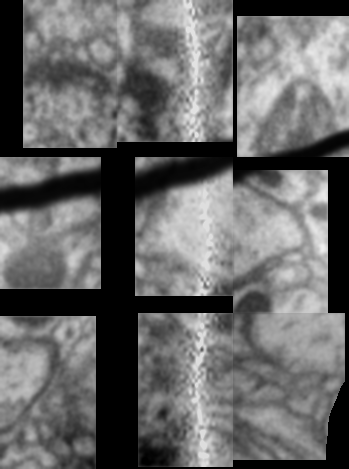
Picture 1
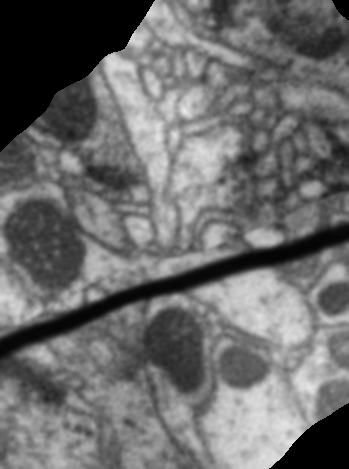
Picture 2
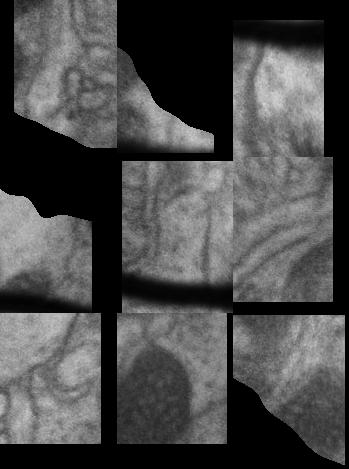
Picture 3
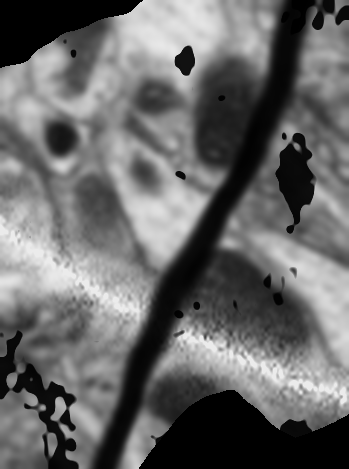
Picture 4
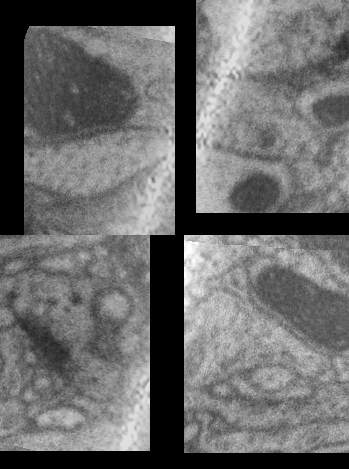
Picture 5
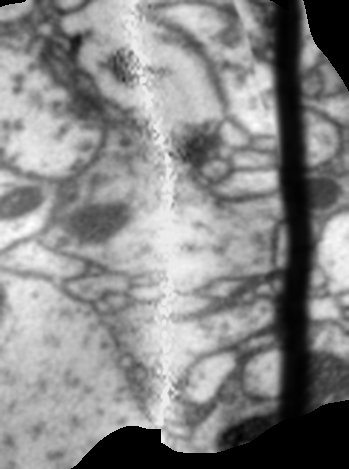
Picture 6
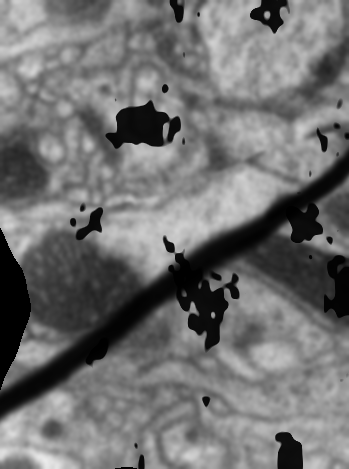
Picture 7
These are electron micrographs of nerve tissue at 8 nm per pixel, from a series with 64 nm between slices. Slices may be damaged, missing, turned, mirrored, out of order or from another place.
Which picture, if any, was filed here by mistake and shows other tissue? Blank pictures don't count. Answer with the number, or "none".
6

